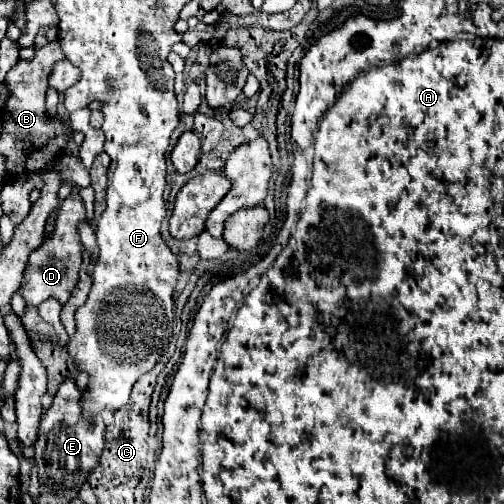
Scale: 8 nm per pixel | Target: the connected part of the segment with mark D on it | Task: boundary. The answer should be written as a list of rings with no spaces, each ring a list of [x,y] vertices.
[[[71,194],[63,200],[57,226],[51,238],[45,238],[43,244],[31,252],[29,264],[23,274],[23,284],[21,284],[21,294],[25,302],[39,306],[47,298],[57,298],[61,304],[65,304],[77,286],[79,280],[79,266],[81,266],[81,242],[77,236],[77,224],[85,218],[85,206],[79,194]]]

